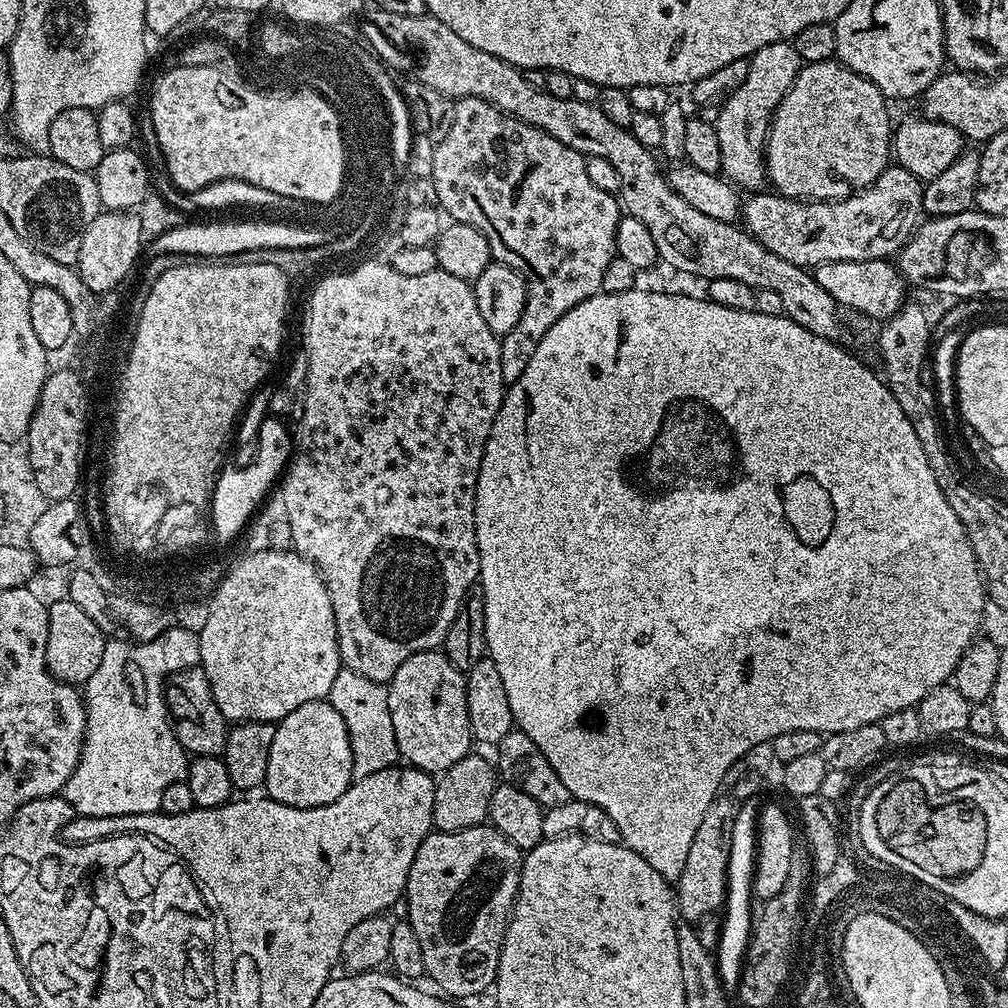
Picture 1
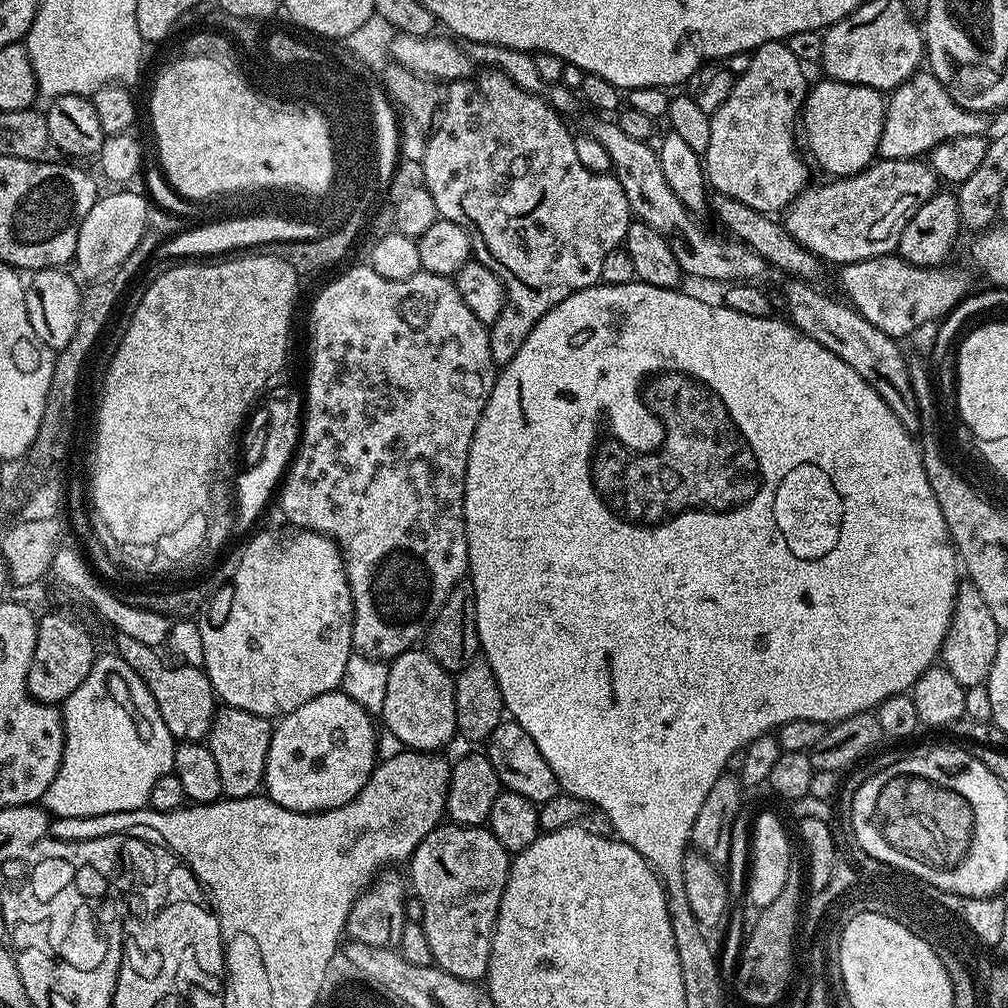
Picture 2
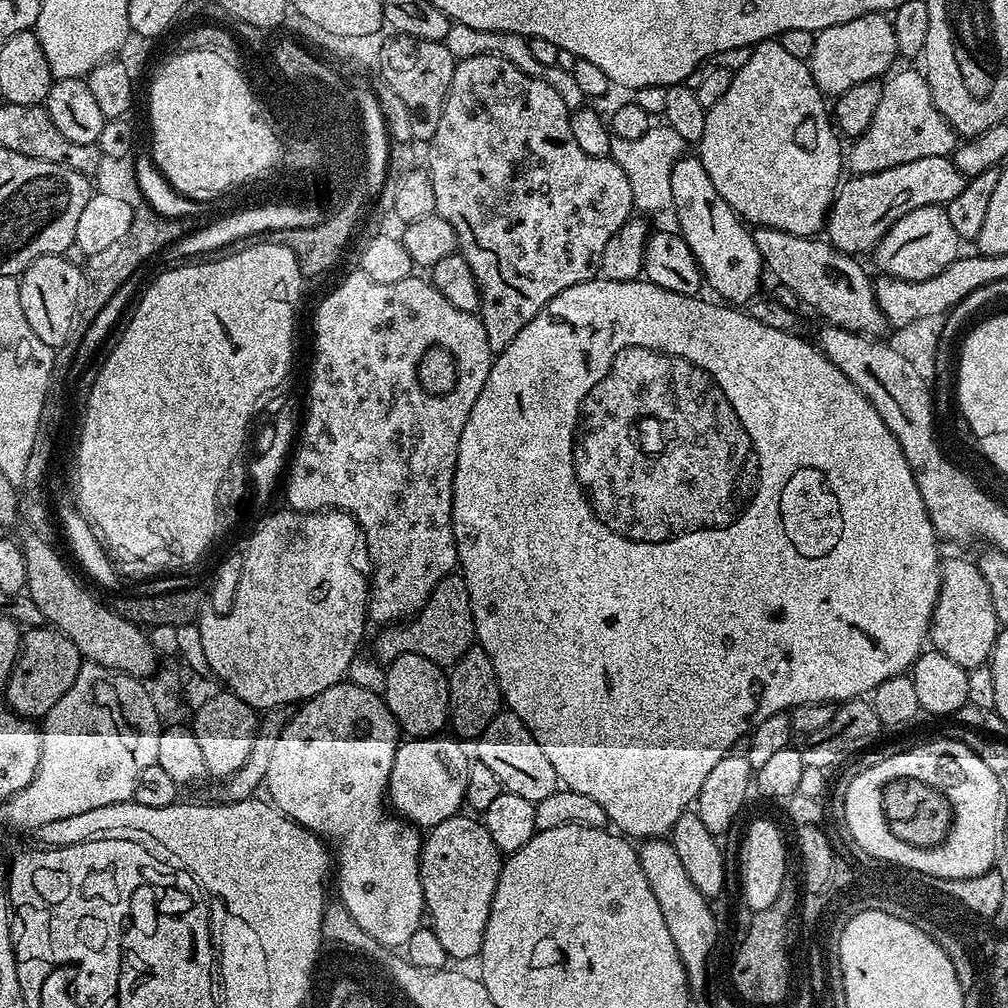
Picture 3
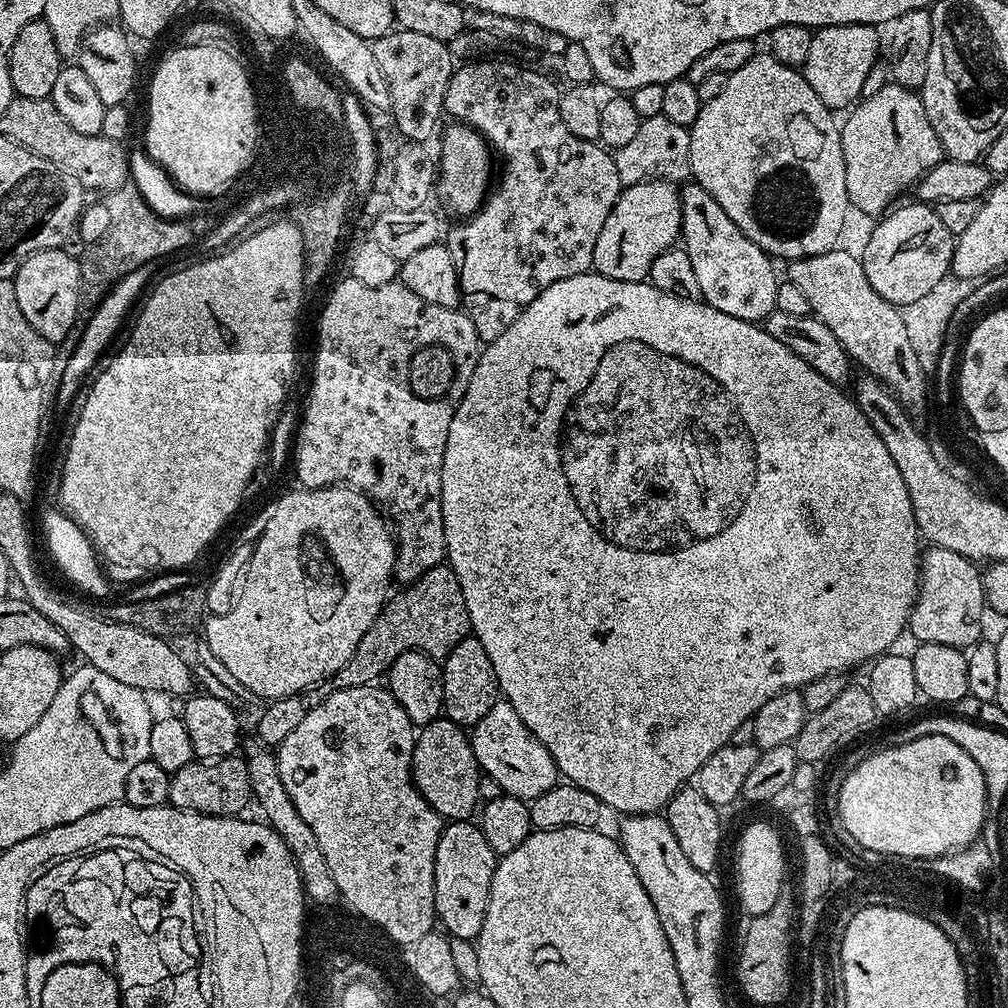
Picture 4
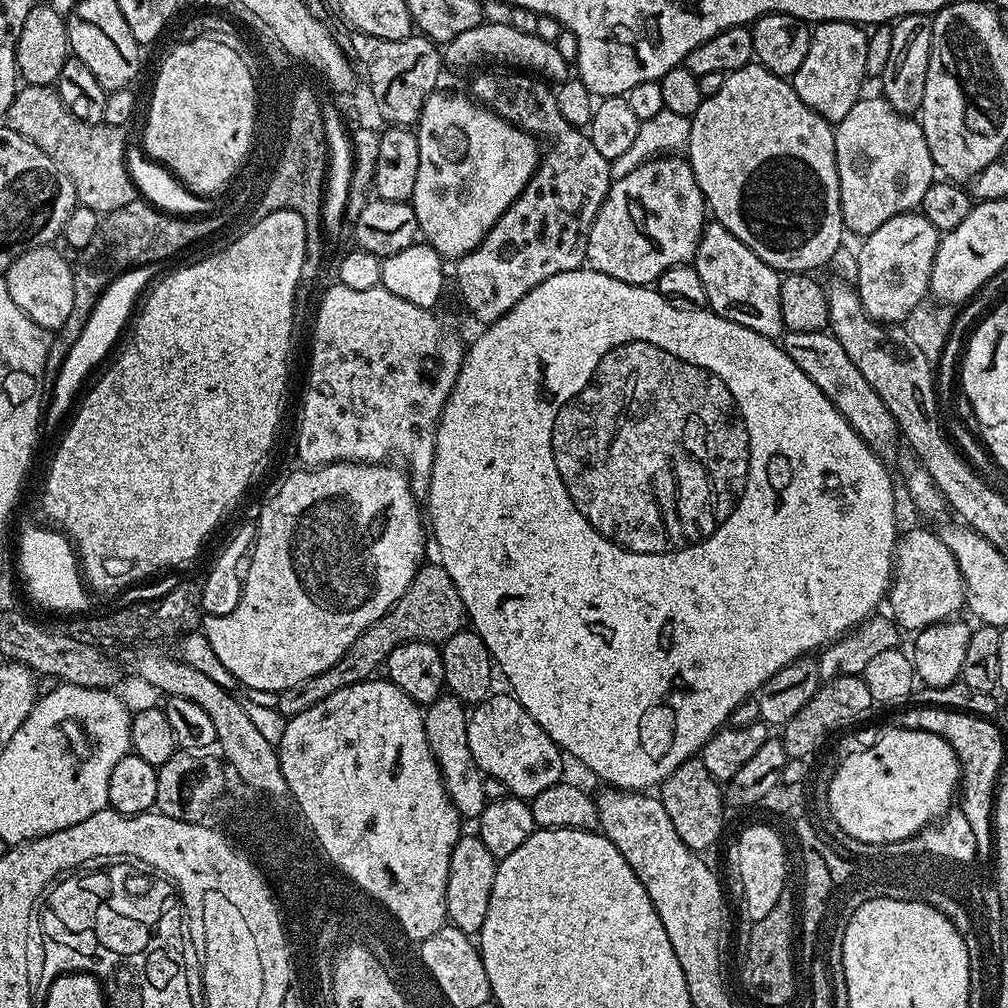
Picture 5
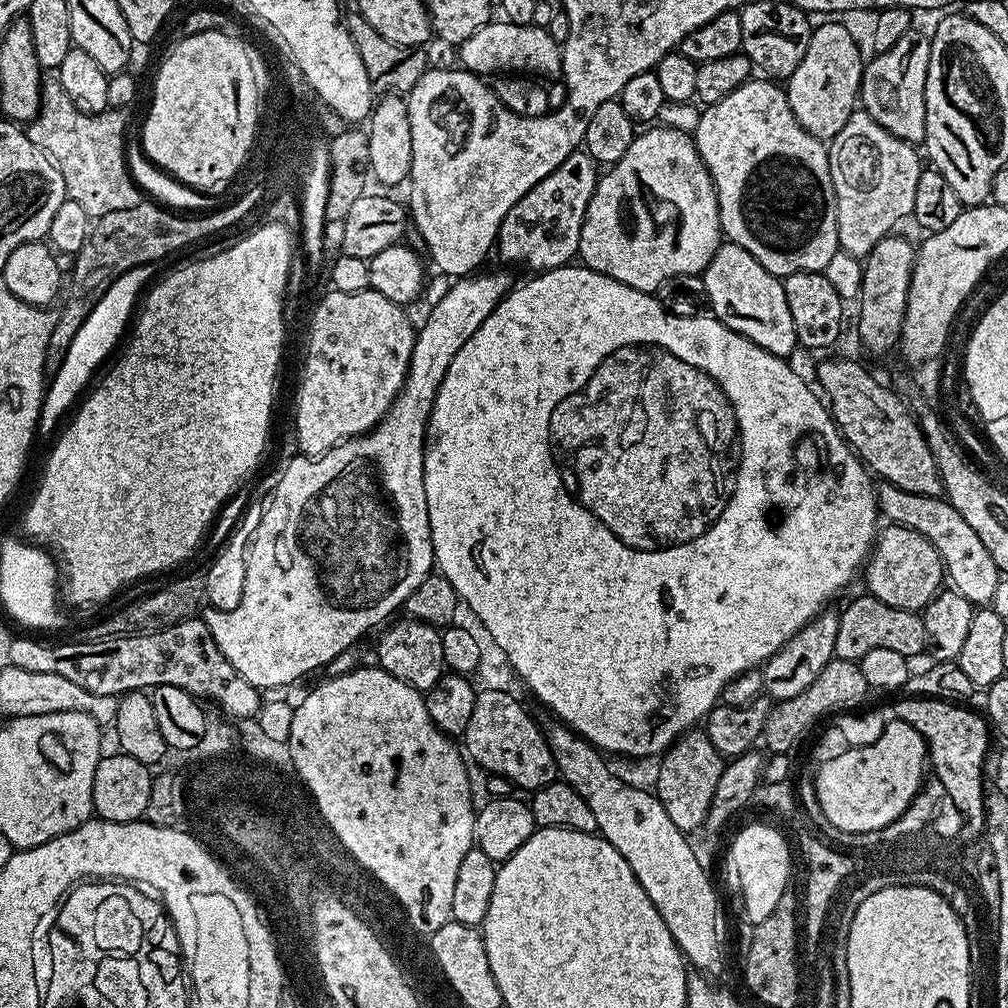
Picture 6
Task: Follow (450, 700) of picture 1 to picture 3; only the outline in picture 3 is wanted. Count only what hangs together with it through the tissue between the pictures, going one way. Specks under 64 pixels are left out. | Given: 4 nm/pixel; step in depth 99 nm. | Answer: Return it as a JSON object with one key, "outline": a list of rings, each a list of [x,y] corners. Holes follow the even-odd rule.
{"outline":[[[402,654],[387,665],[384,674],[384,691],[382,693],[390,714],[394,714],[396,725],[401,733],[409,737],[435,736],[440,728],[449,723],[448,718],[448,677],[439,664],[430,662],[418,654]]]}

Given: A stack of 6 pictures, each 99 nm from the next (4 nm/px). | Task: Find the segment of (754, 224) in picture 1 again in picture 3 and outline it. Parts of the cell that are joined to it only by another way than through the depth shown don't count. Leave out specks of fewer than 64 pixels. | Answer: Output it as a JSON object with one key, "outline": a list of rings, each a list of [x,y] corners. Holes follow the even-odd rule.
{"outline":[[[935,156],[902,162],[881,172],[853,175],[848,179],[836,190],[826,221],[826,239],[840,252],[861,254],[871,253],[902,214],[910,214],[910,210],[918,210],[922,206],[946,206],[954,202],[954,198],[962,194],[966,178],[951,158]]]}

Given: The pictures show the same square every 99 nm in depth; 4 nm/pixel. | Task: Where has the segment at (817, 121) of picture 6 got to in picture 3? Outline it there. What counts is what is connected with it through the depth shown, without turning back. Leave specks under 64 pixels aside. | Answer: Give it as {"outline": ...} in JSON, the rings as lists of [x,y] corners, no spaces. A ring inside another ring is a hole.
{"outline":[[[871,12],[816,33],[810,67],[818,90],[825,97],[838,98],[850,90],[850,86],[858,86],[858,82],[880,80],[895,60],[898,60],[898,53],[893,21],[883,12]]]}

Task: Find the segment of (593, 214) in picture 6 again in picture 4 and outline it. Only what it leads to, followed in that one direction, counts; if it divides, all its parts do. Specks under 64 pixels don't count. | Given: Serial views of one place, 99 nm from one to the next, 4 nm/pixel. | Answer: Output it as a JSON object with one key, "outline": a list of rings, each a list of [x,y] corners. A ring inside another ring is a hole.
{"outline":[[[648,180],[630,185],[621,191],[602,234],[594,246],[592,266],[602,276],[611,280],[643,281],[650,266],[682,236],[681,189],[666,180]]]}

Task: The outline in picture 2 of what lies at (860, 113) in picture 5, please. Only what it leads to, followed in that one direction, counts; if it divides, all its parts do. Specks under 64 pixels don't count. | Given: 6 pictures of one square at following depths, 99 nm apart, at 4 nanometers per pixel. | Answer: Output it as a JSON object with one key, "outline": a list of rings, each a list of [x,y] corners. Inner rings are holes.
{"outline":[[[917,70],[909,80],[892,89],[887,97],[879,159],[915,160],[927,157],[934,146],[947,140],[959,136],[984,136],[988,128],[984,120],[987,120],[985,113],[958,106],[931,70]]]}

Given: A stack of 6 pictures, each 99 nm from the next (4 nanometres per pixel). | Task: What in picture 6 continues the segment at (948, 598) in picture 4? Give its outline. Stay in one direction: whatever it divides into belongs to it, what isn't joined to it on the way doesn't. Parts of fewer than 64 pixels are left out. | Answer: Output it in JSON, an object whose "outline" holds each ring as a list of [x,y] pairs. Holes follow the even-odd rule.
{"outline":[[[889,523],[884,527],[879,529],[878,535],[872,545],[872,551],[862,572],[862,580],[864,576],[865,582],[868,583],[867,591],[874,598],[880,599],[886,606],[919,613],[934,599],[937,592],[941,591],[942,585],[945,583],[944,560],[938,554],[938,550],[934,550],[932,543],[926,538],[922,538],[922,534],[893,523]]]}

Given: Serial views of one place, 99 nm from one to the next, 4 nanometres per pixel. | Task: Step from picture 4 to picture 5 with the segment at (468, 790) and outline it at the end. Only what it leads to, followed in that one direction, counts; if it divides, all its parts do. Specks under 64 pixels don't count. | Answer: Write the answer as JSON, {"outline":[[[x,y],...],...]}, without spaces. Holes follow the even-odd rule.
{"outline":[[[442,694],[437,700],[423,709],[426,742],[434,754],[444,779],[448,796],[460,812],[461,817],[478,818],[486,803],[484,776],[474,767],[468,741],[469,709],[464,701],[451,694]]]}

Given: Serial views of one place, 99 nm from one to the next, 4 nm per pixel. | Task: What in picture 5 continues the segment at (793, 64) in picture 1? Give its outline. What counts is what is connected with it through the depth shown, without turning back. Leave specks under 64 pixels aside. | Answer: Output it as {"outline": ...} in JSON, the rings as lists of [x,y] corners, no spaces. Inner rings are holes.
{"outline":[[[758,62],[747,64],[742,70],[734,70],[725,75],[721,89],[713,96],[705,96],[698,106],[698,110],[691,116],[689,142],[686,147],[686,159],[694,170],[694,178],[704,195],[704,203],[711,219],[717,224],[726,226],[738,242],[742,242],[762,262],[766,262],[781,274],[812,274],[820,268],[840,248],[840,243],[846,237],[844,219],[842,218],[842,206],[840,205],[840,179],[838,178],[838,166],[836,165],[836,133],[833,125],[823,120],[798,94],[793,90],[791,83],[785,77],[766,70]]]}

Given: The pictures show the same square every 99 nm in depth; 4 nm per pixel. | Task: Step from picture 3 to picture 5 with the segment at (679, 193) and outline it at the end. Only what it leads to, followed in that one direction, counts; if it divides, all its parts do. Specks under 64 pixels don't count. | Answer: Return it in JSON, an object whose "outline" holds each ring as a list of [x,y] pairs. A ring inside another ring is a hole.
{"outline":[[[715,222],[705,223],[694,257],[694,267],[698,278],[702,278],[711,311],[769,338],[779,337],[785,331],[780,305],[781,273],[762,262],[754,250],[738,242],[738,238],[734,238],[726,226]]]}

